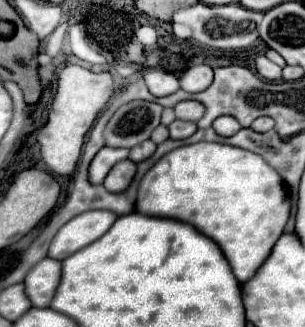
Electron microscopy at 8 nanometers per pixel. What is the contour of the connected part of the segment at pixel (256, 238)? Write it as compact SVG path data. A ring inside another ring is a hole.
M197 142L171 150L147 170L137 188L135 212L191 224L221 248L235 278L247 282L281 236L289 200L283 180L259 154L229 144Z

